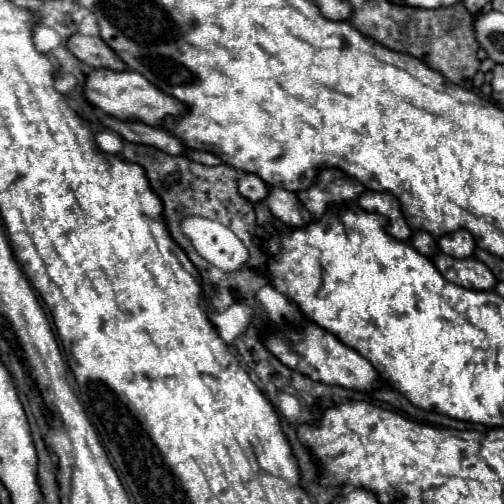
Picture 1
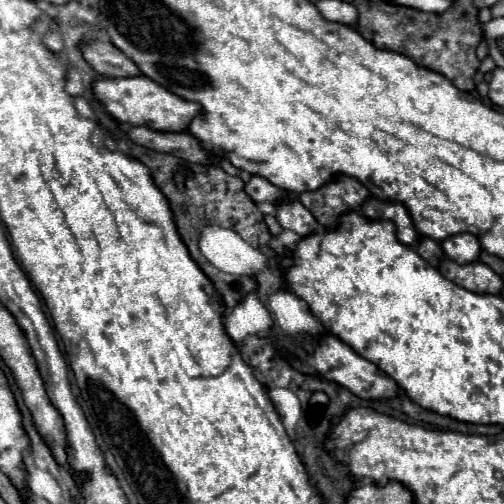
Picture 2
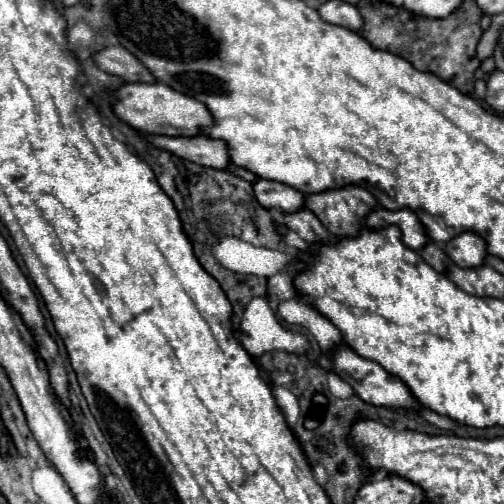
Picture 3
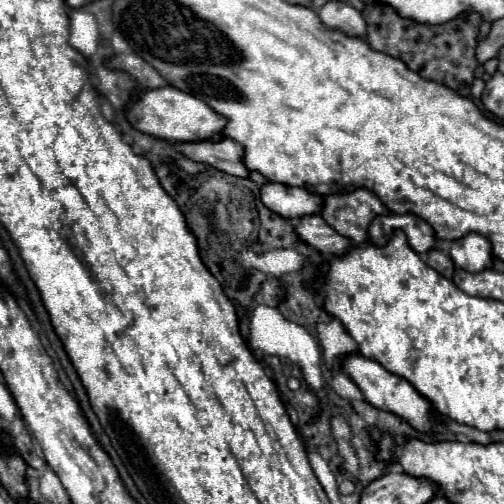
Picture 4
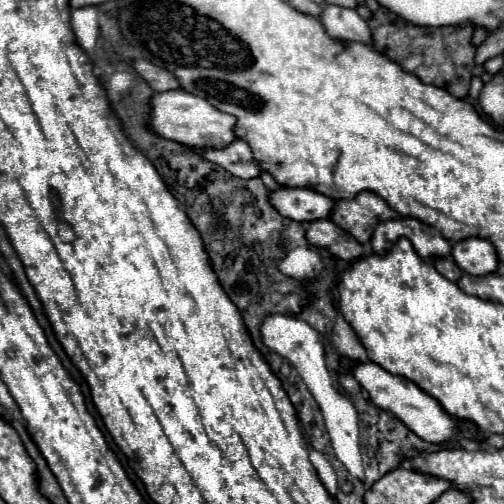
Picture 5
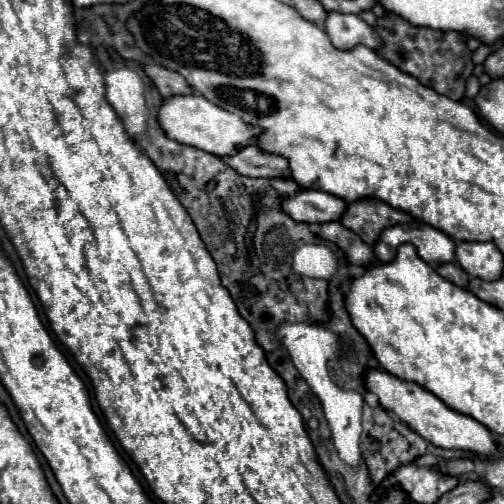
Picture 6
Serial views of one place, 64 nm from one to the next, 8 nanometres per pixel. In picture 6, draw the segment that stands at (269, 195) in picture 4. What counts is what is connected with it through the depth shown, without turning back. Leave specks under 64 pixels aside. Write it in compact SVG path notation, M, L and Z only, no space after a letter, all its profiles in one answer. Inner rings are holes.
M302 190L292 198L284 200L284 212L296 222L326 224L336 222L346 212L346 202L334 194L320 190Z

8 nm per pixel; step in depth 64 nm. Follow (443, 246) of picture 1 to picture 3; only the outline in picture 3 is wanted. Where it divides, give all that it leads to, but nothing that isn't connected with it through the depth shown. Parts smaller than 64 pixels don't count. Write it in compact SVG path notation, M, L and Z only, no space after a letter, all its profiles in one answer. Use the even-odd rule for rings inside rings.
M464 232L446 244L446 254L460 268L478 268L486 258L486 242L474 232Z

